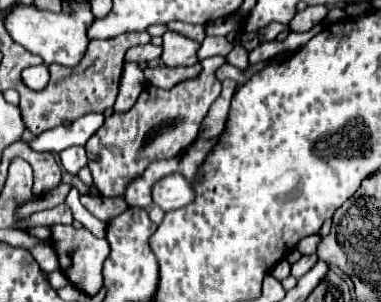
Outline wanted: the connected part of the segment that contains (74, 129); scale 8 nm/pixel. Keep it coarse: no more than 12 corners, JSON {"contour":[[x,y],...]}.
{"contour":[[101,113],[79,117],[27,141],[33,151],[61,153],[85,145],[103,125]]}

